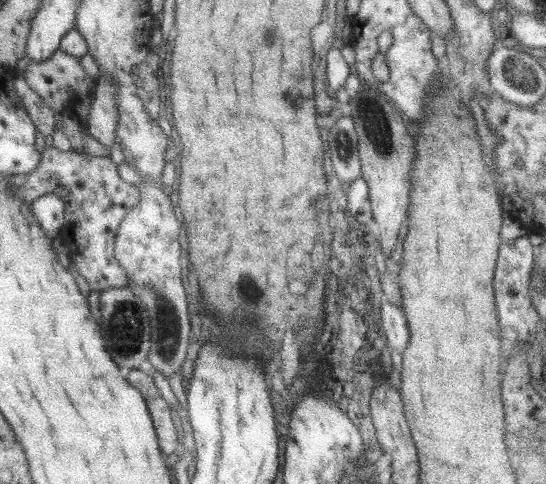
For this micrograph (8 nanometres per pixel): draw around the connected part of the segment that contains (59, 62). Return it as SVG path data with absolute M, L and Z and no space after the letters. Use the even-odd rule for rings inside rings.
M59 49L47 60L29 62L29 66L26 67L25 77L30 87L45 99L46 105L50 109L54 110L57 127L67 133L67 136L71 139L72 148L76 152L87 155L84 153L83 133L88 133L88 116L96 97L97 79L91 78L83 70L83 66L79 62L79 56L71 56L64 50Z

